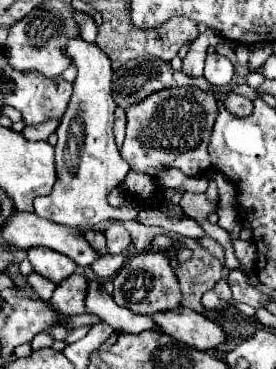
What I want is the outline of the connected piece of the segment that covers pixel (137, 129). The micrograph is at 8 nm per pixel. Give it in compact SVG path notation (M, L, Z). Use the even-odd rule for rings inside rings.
M194 85L158 91L156 95L144 99L144 103L126 111L128 127L120 155L132 171L140 171L148 177L160 175L170 167L180 169L184 175L202 175L210 169L208 139L216 115L216 99Z

